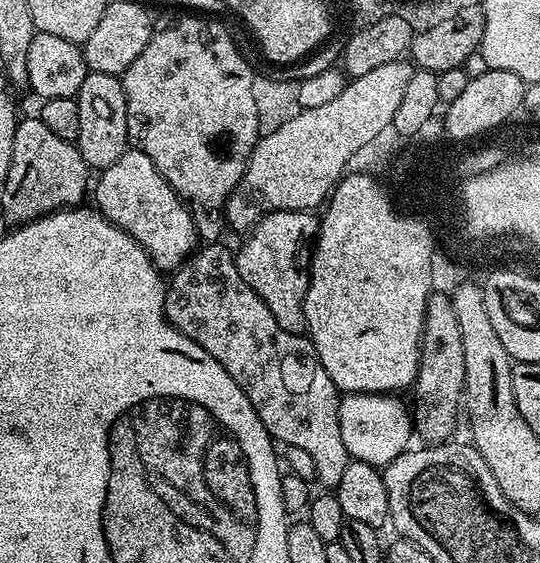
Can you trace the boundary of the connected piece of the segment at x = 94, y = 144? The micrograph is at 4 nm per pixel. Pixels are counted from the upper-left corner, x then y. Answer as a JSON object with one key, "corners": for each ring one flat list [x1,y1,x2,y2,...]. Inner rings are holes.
{"corners":[[86,72,83,87,76,95,79,107,79,132,75,142,90,170,100,171,111,167,119,155,130,148,127,131,127,99,122,78,115,73]]}

